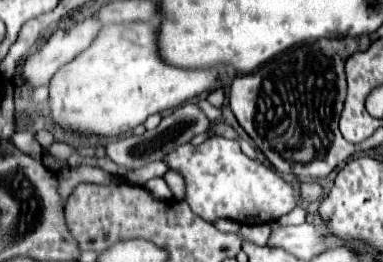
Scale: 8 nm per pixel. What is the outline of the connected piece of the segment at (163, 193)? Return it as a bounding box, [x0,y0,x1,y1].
[145,177,173,199]

